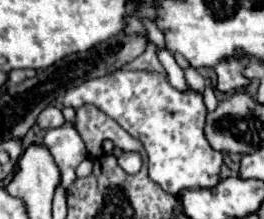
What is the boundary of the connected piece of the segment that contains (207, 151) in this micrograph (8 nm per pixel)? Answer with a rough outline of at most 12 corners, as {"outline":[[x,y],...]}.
{"outline":[[117,70],[71,88],[145,146],[173,196],[213,188],[223,154],[205,140],[199,92]]}

